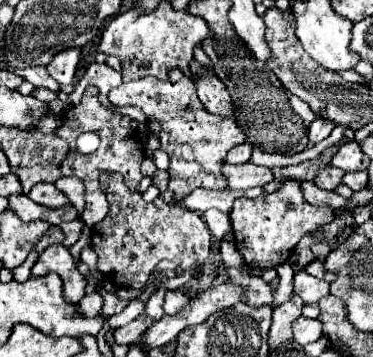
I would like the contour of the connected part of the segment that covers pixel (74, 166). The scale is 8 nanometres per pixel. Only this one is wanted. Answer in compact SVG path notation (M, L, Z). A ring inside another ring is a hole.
M88 86L88 90L84 92L80 104L70 106L66 110L66 114L62 114L62 126L56 130L56 134L60 138L64 138L70 144L70 154L68 158L64 158L60 172L66 176L78 176L84 180L86 184L86 210L82 214L86 226L94 226L98 224L104 216L106 216L106 196L104 192L100 192L100 184L98 184L98 172L100 170L110 170L110 172L120 172L126 180L126 186L130 190L136 190L142 176L140 164L144 160L144 146L136 136L136 130L130 126L130 118L128 116L116 116L112 112L108 112L100 102L98 102L98 88L96 86ZM82 132L96 132L100 136L100 148L92 154L80 154L74 146L78 134Z

